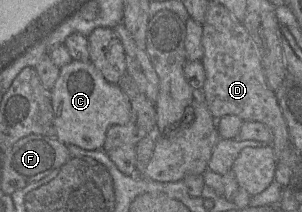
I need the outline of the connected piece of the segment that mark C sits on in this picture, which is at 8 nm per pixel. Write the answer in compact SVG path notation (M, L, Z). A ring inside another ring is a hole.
M72 60L60 68L59 77L51 90L56 138L62 143L85 150L103 148L107 130L113 125L126 125L131 119L131 104L118 86L109 83L90 62Z

